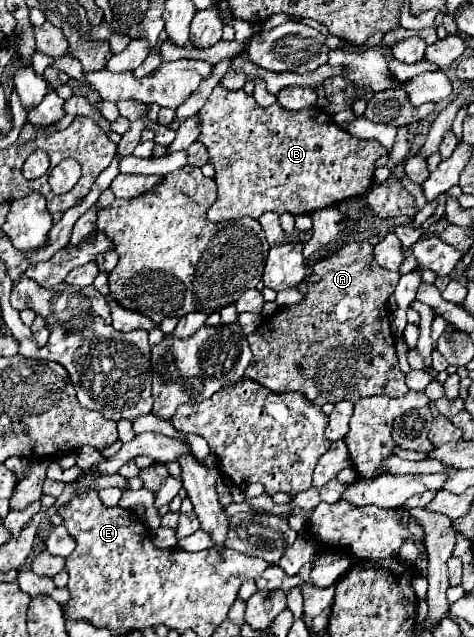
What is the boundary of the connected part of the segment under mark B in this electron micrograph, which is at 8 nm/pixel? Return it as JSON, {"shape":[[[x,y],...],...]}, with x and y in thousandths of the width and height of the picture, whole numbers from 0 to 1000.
{"shape":[[[462,132],[424,170],[420,182],[424,210],[416,220],[437,229],[441,254],[454,261],[458,286],[458,314],[445,330],[437,330],[437,345],[445,349],[492,345],[508,339],[542,345],[555,333],[652,336],[715,320],[728,311],[762,308],[787,289],[791,251],[821,242],[821,235],[800,223],[757,220],[715,201],[677,170],[610,176],[584,160],[568,170],[546,170],[534,151],[521,151],[513,141],[470,141]]]}

